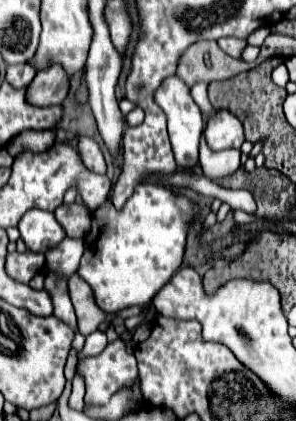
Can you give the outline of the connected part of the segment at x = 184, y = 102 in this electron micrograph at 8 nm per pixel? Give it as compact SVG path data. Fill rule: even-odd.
M169 77L163 81L163 85L157 89L155 93L155 101L159 103L159 107L165 111L167 121L169 121L169 137L171 137L171 147L173 147L173 155L175 161L179 165L179 169L195 169L199 165L199 139L201 133L205 129L203 117L199 107L195 105L195 101L189 95L189 87L179 79L179 77Z

